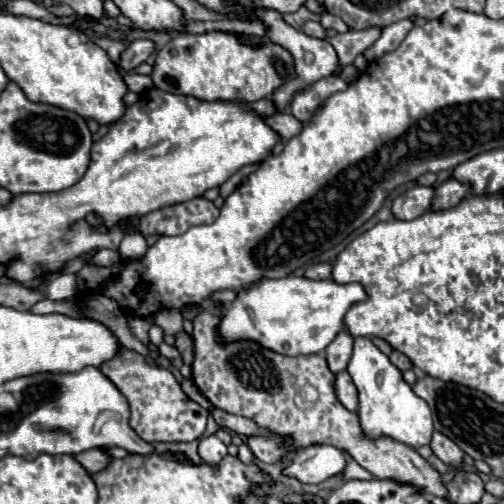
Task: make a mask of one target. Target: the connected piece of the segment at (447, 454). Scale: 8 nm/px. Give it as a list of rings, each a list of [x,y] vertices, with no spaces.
[[[434,430],[434,434],[432,434],[430,448],[450,468],[456,468],[456,466],[462,466],[464,464],[464,452],[448,436],[444,436],[438,430]]]

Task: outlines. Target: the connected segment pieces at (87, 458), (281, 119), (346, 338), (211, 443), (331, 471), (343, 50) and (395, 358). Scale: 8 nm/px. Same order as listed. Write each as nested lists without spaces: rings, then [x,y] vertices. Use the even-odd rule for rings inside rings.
[[[86,450],[80,454],[74,454],[76,462],[80,462],[88,472],[98,472],[98,468],[106,468],[106,464],[110,462],[110,456],[104,454],[102,450]]]
[[[278,112],[270,118],[266,118],[266,122],[270,124],[270,128],[274,128],[284,140],[290,140],[294,138],[296,134],[300,134],[302,130],[302,124],[290,114],[290,112]]]
[[[342,330],[334,342],[326,348],[326,360],[328,360],[328,366],[332,372],[342,372],[346,370],[348,366],[348,360],[352,356],[352,344],[354,344],[354,338],[350,336],[348,330]]]
[[[216,436],[200,438],[200,442],[198,442],[198,454],[200,454],[200,458],[206,464],[218,464],[222,458],[228,456],[226,444],[222,444]]]
[[[324,444],[318,448],[298,450],[294,456],[288,456],[286,460],[288,466],[282,470],[282,474],[296,478],[304,484],[320,484],[346,466],[344,452]]]
[[[372,26],[366,30],[348,30],[346,34],[336,34],[334,38],[328,38],[330,44],[334,44],[334,48],[338,52],[340,68],[352,64],[358,54],[368,50],[380,38],[380,32],[382,32],[382,28]]]
[[[392,350],[392,354],[390,354],[390,360],[392,360],[392,364],[394,364],[396,368],[400,368],[402,372],[412,368],[412,362],[408,360],[408,356],[404,356],[404,354],[402,354],[402,352],[398,352],[398,350]]]

